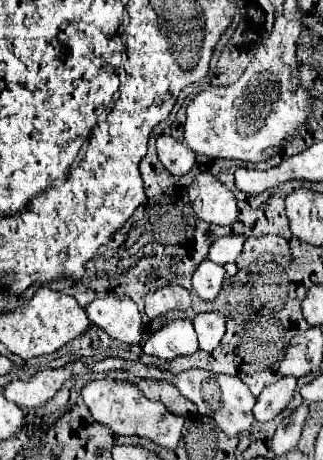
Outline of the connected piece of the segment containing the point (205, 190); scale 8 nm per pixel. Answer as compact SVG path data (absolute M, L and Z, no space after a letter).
M200 173L188 189L190 203L198 219L214 225L234 225L238 217L234 193L210 173Z

